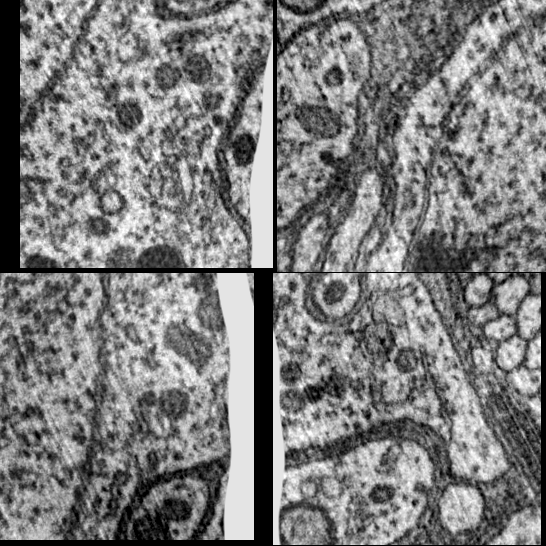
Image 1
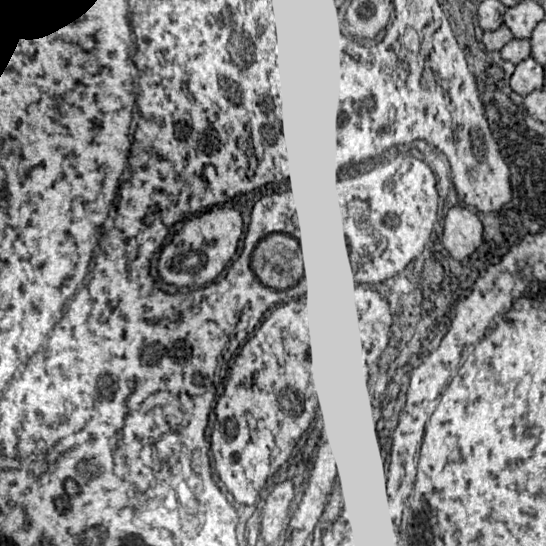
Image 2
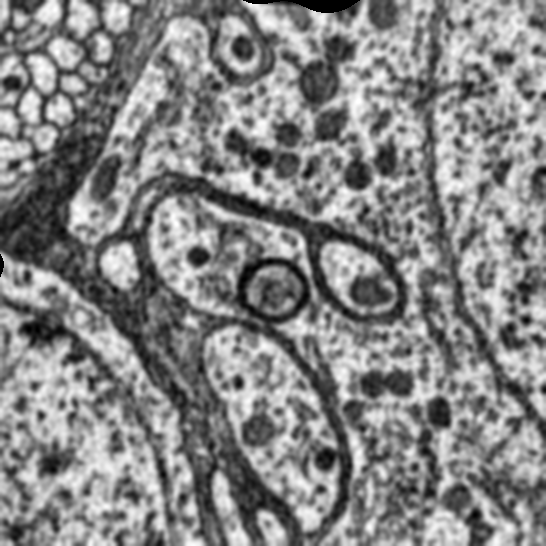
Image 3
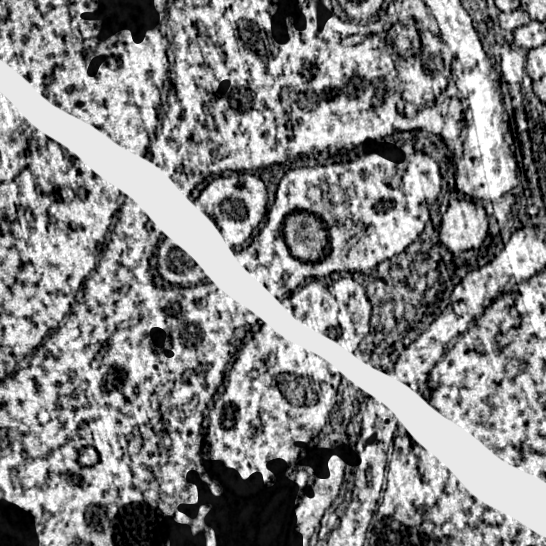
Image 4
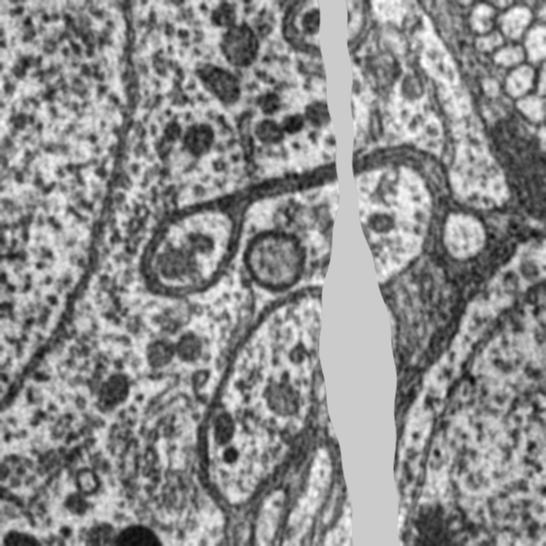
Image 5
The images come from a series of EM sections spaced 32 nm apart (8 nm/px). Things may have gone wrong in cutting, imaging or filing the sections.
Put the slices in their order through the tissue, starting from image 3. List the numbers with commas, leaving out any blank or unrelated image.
3, 2, 5, 1, 4

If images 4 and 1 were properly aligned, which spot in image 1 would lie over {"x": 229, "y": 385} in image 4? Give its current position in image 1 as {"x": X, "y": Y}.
{"x": 240, "y": 118}

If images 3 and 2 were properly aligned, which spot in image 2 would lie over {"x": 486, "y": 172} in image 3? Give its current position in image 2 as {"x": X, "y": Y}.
{"x": 70, "y": 141}

